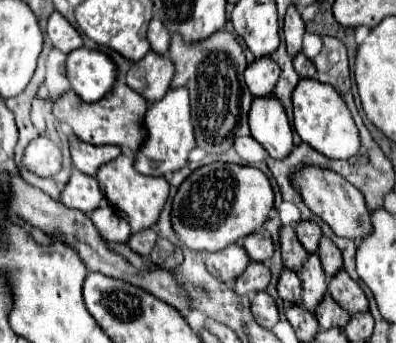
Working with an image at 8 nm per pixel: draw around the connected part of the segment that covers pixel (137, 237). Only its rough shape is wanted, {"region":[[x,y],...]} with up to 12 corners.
{"region":[[155,229],[133,233],[129,247],[147,257],[153,251]]}

